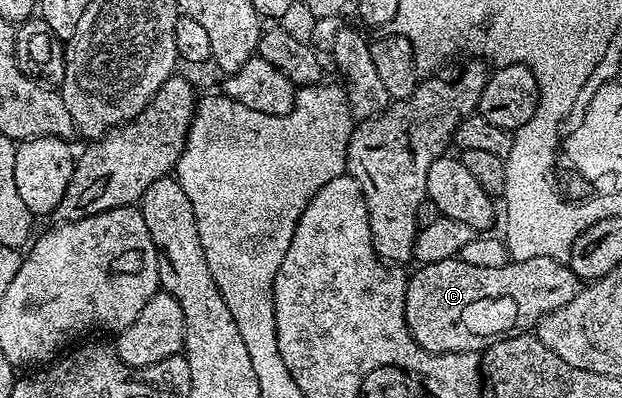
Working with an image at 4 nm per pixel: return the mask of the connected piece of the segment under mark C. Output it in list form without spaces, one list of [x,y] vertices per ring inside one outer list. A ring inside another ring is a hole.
[[[453,258],[420,264],[417,269],[416,273],[408,276],[404,291],[404,317],[414,342],[431,352],[476,352],[485,342],[525,335],[535,329],[543,316],[566,306],[566,302],[574,302],[582,287],[574,270],[565,261],[554,258],[512,260],[497,269],[472,266],[462,259]]]

